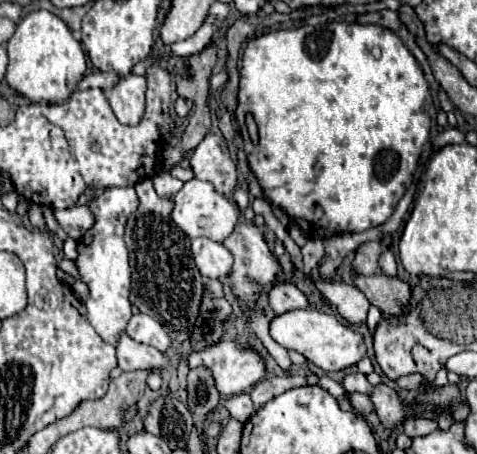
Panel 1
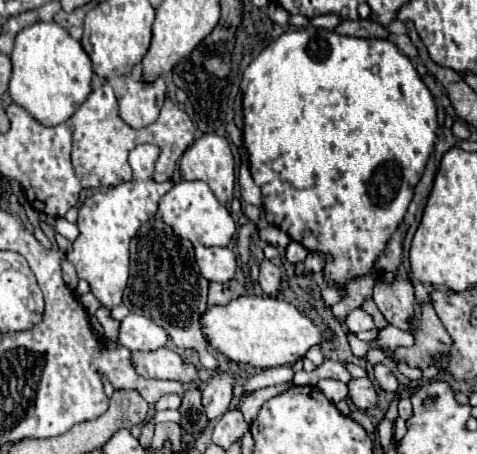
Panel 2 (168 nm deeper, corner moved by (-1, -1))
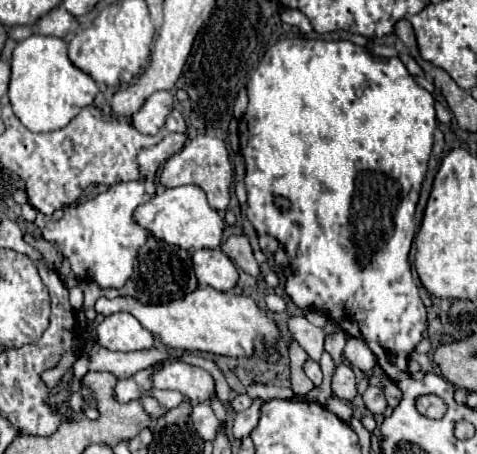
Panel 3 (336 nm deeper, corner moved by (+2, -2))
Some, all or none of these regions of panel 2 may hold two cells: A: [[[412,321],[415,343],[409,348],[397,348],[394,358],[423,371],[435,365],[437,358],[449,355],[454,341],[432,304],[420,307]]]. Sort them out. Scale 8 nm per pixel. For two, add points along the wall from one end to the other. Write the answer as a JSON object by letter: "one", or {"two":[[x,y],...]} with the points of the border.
{"A":"one"}

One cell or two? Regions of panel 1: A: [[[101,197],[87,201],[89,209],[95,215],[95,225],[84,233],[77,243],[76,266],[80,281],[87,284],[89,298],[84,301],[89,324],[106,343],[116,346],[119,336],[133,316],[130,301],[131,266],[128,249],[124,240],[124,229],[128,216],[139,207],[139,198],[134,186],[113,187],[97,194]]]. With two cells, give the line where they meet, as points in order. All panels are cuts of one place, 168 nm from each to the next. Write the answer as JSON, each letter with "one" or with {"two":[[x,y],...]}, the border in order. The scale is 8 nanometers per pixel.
{"A":"one"}

